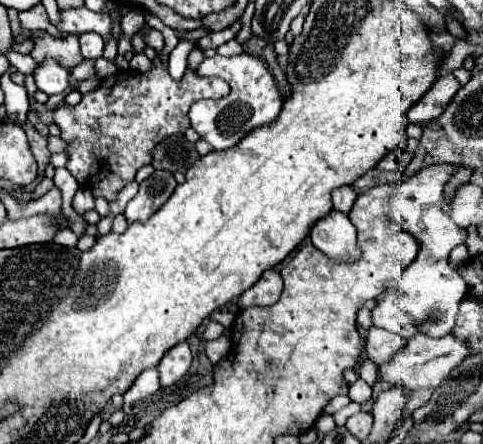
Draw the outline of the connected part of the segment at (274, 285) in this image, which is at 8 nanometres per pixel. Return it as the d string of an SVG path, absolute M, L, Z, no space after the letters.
M265 270L263 276L239 296L239 308L271 306L279 300L283 290L283 278L277 270Z

